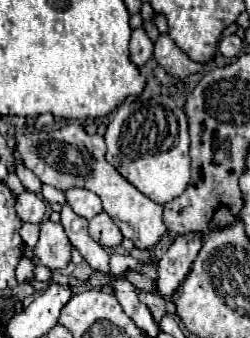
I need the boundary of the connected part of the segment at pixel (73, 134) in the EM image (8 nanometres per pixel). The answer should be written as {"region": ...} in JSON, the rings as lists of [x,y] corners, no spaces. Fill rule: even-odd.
{"region":[[[67,124],[59,130],[17,134],[17,150],[23,156],[23,164],[33,170],[41,182],[59,190],[79,186],[95,192],[103,202],[103,210],[115,220],[123,238],[133,240],[135,248],[149,250],[165,236],[167,228],[163,222],[163,206],[143,196],[105,160],[105,142],[99,134],[89,136],[81,126]]]}

